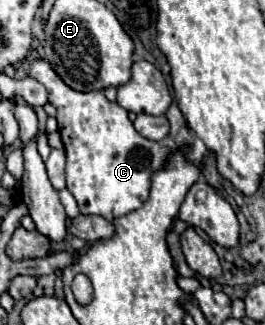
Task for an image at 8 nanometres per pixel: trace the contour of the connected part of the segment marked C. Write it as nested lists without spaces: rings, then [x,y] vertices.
[[[33,61],[29,75],[45,85],[49,103],[57,107],[57,123],[67,151],[67,189],[73,193],[83,215],[101,215],[109,221],[139,209],[149,197],[149,177],[175,149],[141,137],[127,117],[127,111],[105,99],[101,91],[79,93],[67,87],[47,61]]]

